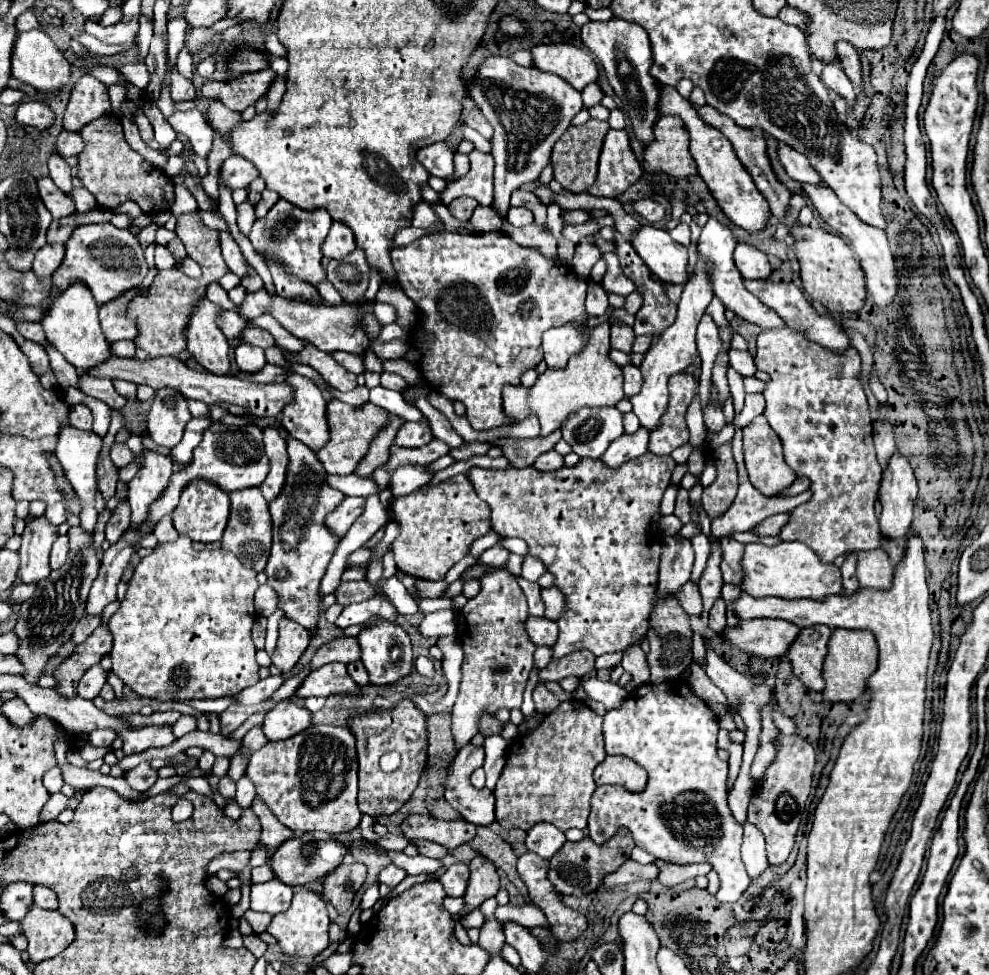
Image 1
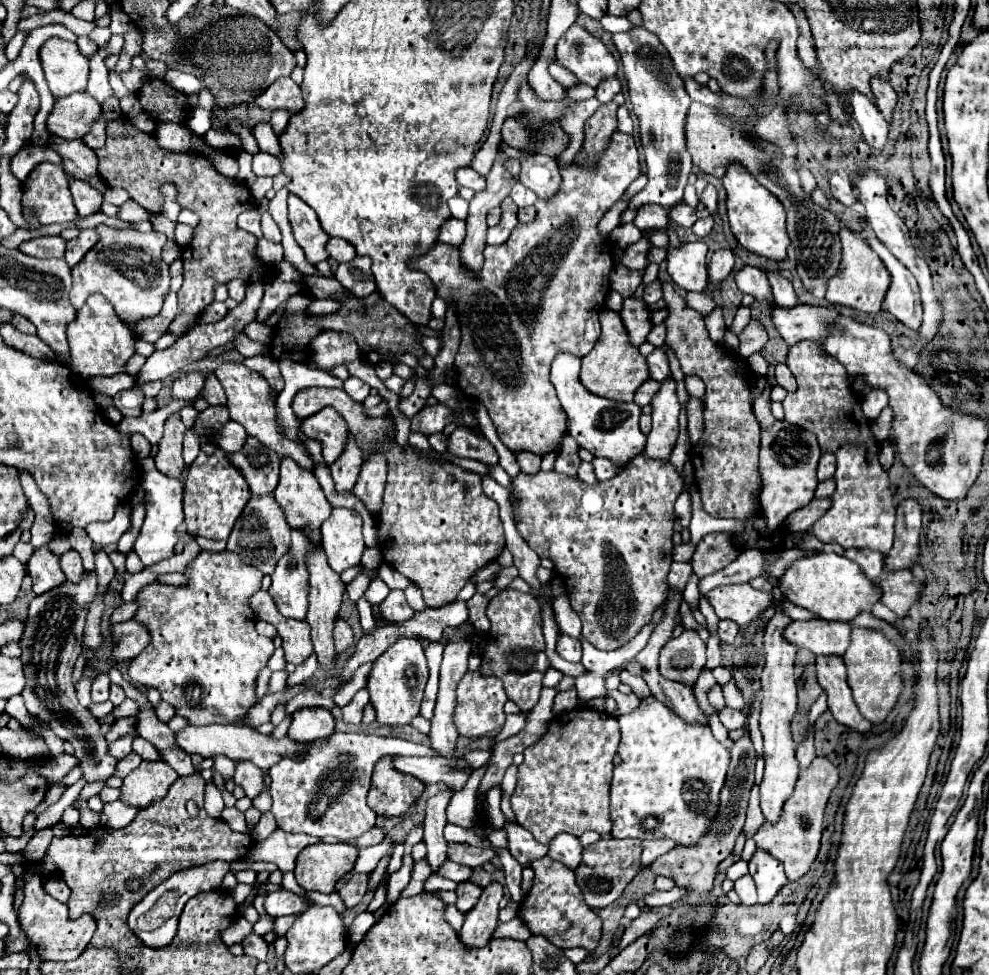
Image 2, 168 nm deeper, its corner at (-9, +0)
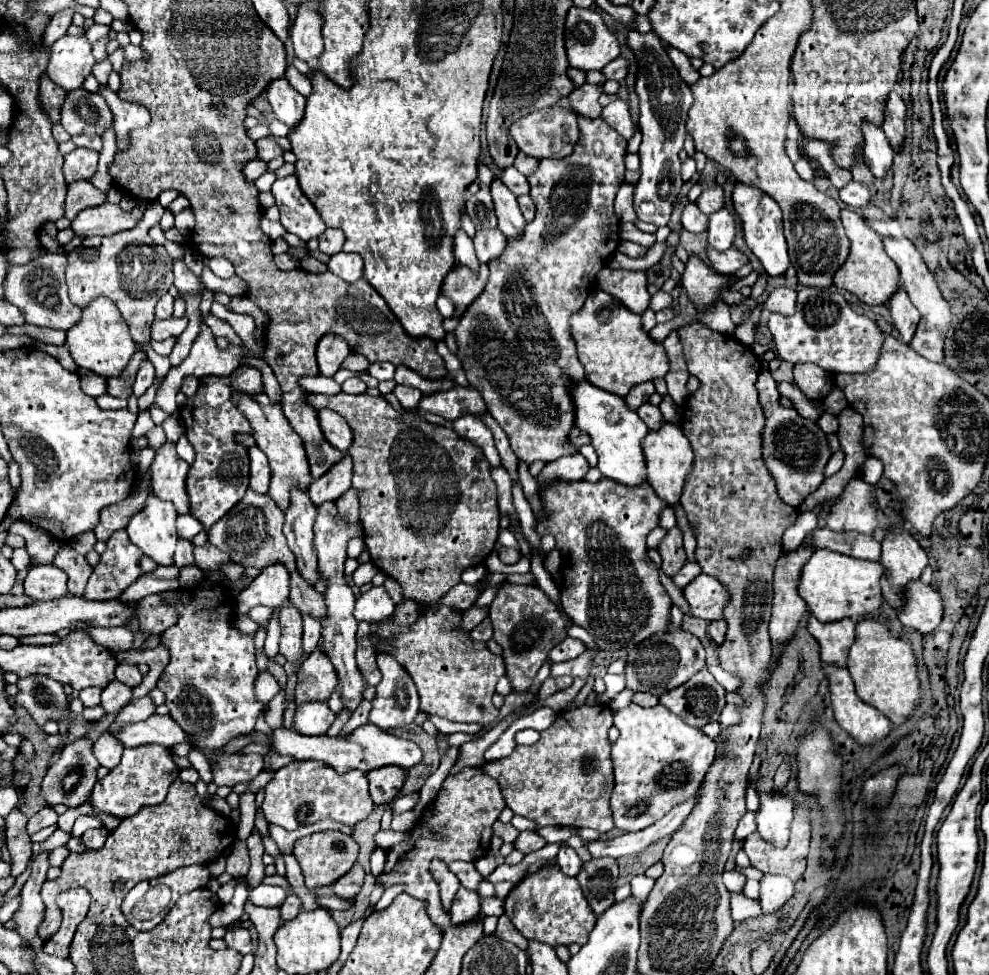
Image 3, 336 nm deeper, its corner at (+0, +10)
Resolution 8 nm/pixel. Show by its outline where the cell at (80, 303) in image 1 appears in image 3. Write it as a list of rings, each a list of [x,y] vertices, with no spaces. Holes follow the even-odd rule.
[[[96,298],[96,302],[90,302],[90,306],[84,306],[82,318],[66,332],[66,346],[72,360],[80,368],[88,368],[100,376],[118,376],[128,364],[130,356],[136,352],[122,314],[108,298]]]

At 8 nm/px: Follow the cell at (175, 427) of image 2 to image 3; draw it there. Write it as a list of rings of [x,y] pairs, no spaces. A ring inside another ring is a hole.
[[[164,442],[156,450],[156,458],[150,466],[150,488],[160,500],[170,500],[178,514],[186,514],[190,504],[188,504],[188,494],[186,494],[186,474],[188,474],[188,464],[176,454],[176,444],[174,442]]]

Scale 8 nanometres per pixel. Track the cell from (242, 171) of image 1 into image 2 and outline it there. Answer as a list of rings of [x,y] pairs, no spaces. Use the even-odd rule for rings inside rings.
[[[259,152],[253,156],[253,172],[257,176],[277,176],[281,172],[281,164],[277,156]]]

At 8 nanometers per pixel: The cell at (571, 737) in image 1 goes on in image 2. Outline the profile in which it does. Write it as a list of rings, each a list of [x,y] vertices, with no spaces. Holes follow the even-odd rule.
[[[581,706],[571,712],[557,714],[547,734],[525,750],[525,760],[517,772],[517,786],[511,794],[511,808],[523,828],[527,828],[537,842],[549,844],[557,834],[567,832],[581,836],[587,830],[595,830],[601,836],[611,834],[611,814],[609,814],[609,786],[613,776],[613,758],[619,746],[619,724],[617,718],[607,712],[597,712],[593,708]]]

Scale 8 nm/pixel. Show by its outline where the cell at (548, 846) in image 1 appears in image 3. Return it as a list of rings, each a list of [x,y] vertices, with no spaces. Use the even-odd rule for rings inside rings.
[[[560,844],[556,862],[558,862],[560,870],[562,870],[566,876],[576,876],[578,870],[580,870],[580,866],[582,866],[582,860],[578,858],[578,854],[576,854],[568,844]]]

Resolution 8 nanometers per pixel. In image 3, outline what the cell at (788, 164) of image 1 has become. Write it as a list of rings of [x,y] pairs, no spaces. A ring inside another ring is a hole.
[[[848,182],[844,188],[838,190],[838,196],[844,204],[848,204],[850,208],[858,208],[864,206],[870,200],[870,192],[860,184],[860,182]]]

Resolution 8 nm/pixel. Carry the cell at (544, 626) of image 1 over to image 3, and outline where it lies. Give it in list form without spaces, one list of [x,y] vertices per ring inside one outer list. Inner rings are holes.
[[[566,638],[558,646],[554,646],[554,650],[550,650],[550,658],[552,658],[552,662],[564,662],[564,660],[576,658],[582,652],[584,652],[584,644],[580,640]]]

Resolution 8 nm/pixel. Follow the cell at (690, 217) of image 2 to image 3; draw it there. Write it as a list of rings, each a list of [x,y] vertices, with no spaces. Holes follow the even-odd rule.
[[[688,204],[682,208],[682,226],[690,232],[702,232],[708,226],[708,218],[698,210],[696,204]]]

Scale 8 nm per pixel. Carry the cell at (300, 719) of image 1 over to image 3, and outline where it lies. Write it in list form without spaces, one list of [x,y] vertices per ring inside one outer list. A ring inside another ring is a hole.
[[[306,702],[298,704],[294,712],[294,730],[310,736],[326,734],[334,720],[334,712],[326,702]]]

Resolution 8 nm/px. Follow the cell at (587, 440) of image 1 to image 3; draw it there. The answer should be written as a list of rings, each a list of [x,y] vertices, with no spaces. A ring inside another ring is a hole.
[[[562,372],[562,382],[574,402],[574,426],[590,436],[590,442],[598,452],[598,470],[602,472],[602,476],[628,486],[642,484],[646,480],[646,464],[640,440],[646,436],[648,426],[638,418],[634,410],[626,406],[626,400],[622,396],[604,392],[590,382],[576,382],[566,372]]]

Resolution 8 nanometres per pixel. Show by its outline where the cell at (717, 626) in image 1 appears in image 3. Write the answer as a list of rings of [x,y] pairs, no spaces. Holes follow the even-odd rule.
[[[714,620],[714,622],[710,622],[708,632],[710,632],[710,638],[712,638],[716,644],[722,644],[722,640],[724,640],[724,636],[726,636],[726,620]]]

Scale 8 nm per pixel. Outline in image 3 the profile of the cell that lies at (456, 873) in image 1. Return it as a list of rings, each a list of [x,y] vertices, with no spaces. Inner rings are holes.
[[[464,886],[458,888],[458,894],[454,896],[450,916],[452,924],[464,924],[474,920],[480,914],[480,896],[472,890],[466,890]]]

